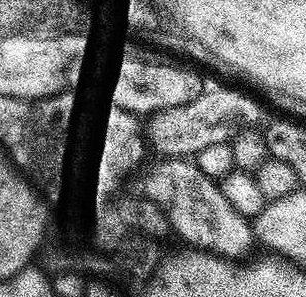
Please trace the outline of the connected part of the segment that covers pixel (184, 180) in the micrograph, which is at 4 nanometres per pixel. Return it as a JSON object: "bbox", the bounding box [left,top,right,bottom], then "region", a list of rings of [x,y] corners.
{"bbox":[142,158,253,258],"region":[[[163,158],[158,161],[143,176],[142,195],[163,209],[167,216],[168,225],[184,240],[184,245],[201,252],[214,252],[217,256],[228,258],[243,258],[248,255],[251,244],[253,245],[253,228],[248,217],[241,215],[230,205],[225,198],[222,187],[214,182],[210,175],[202,172],[195,162],[187,158]]]}

